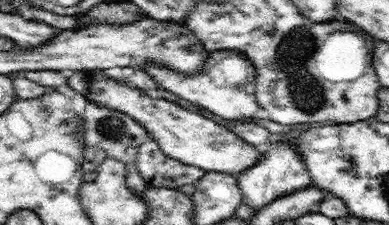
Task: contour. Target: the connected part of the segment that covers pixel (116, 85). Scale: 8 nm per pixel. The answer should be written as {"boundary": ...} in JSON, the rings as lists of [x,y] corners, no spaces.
{"boundary":[[[75,70],[67,74],[68,86],[72,90],[100,107],[108,107],[114,112],[124,112],[152,134],[150,138],[158,143],[162,153],[183,164],[190,164],[205,171],[225,172],[237,177],[241,172],[252,168],[270,147],[271,141],[263,142],[258,147],[252,146],[233,130],[221,126],[214,120],[186,110],[180,104],[164,100],[156,94],[128,87],[120,80],[108,77],[102,70]]]}

